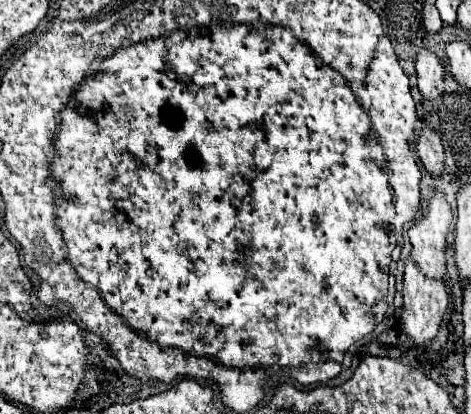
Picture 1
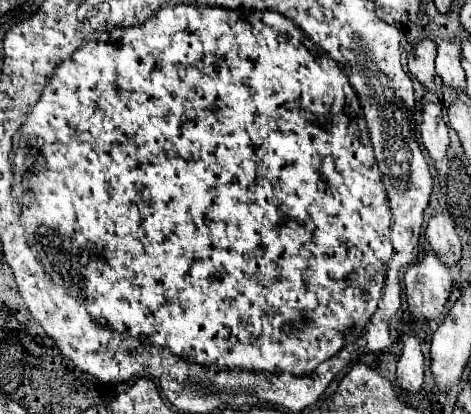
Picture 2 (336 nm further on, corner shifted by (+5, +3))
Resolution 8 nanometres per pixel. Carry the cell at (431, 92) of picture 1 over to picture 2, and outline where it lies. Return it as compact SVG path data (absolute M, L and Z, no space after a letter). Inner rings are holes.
M439 105L423 107L421 139L433 161L441 161L447 155L449 135L447 135L447 125L443 121L443 109Z

